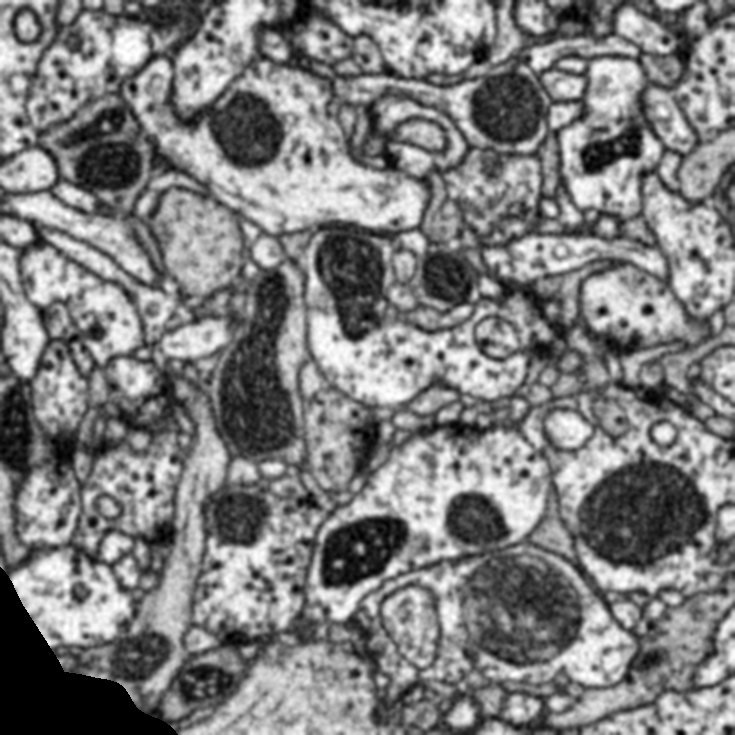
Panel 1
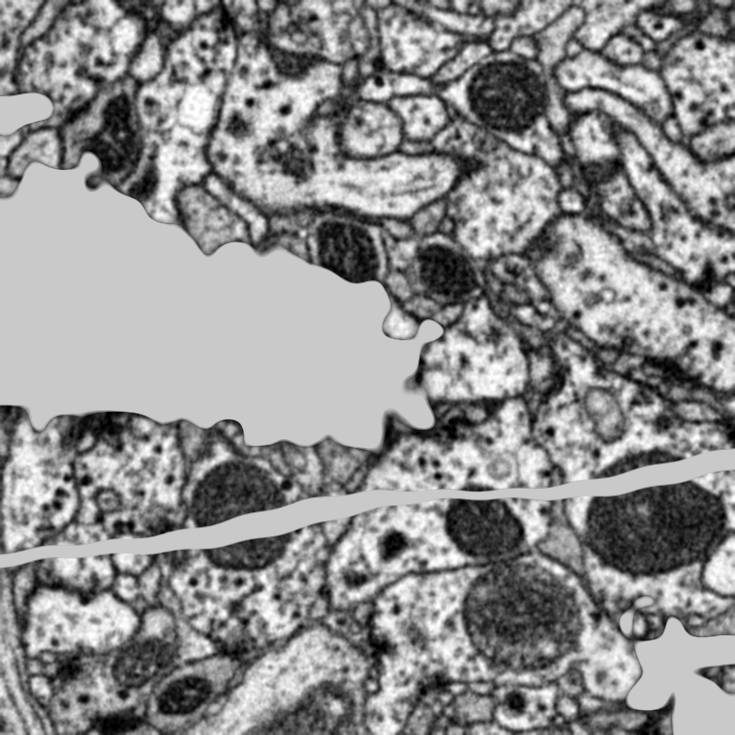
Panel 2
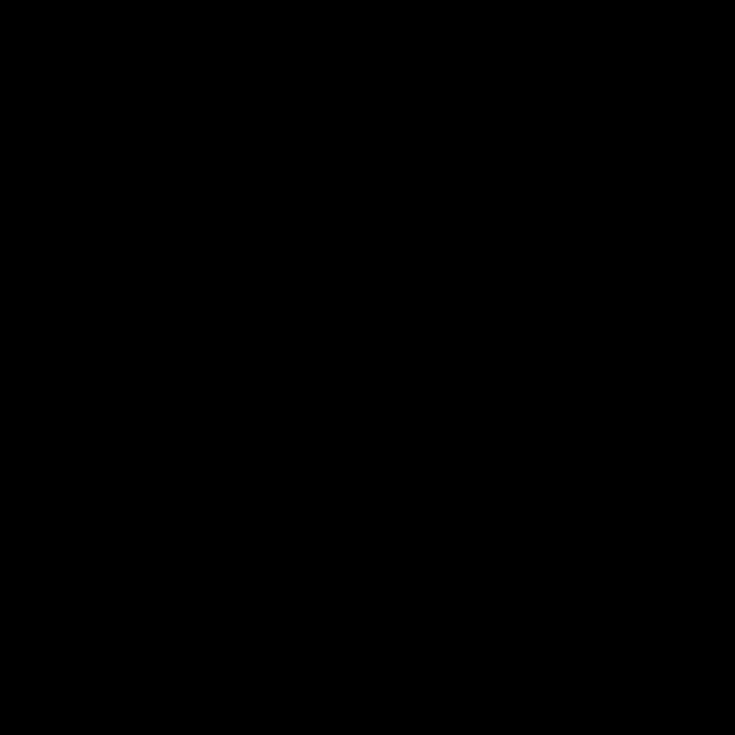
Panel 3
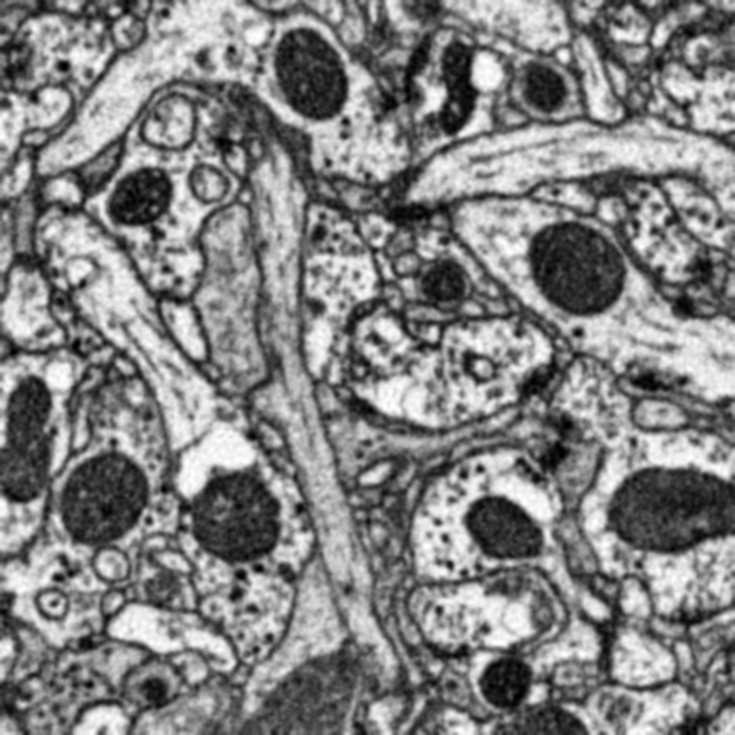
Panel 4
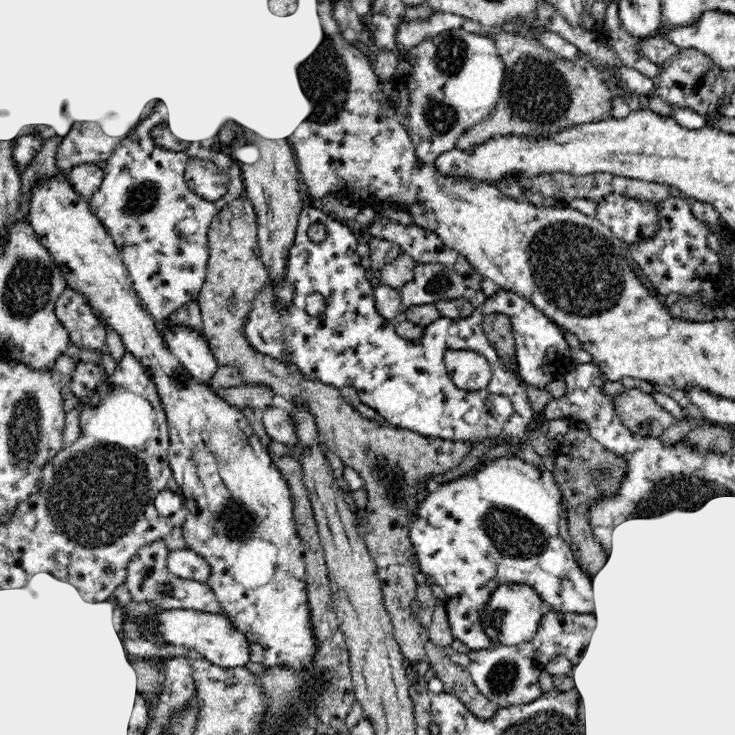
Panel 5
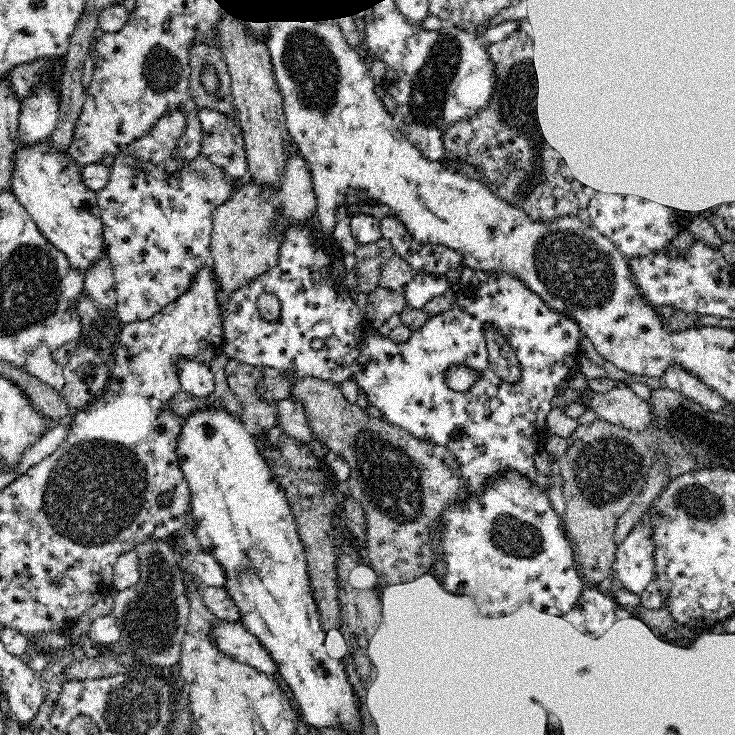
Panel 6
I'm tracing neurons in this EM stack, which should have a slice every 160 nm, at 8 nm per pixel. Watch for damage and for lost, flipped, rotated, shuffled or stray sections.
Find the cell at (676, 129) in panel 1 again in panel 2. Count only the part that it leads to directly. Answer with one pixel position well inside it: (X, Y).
(641, 88)

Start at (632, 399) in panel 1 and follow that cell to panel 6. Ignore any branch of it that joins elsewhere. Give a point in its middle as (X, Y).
(719, 536)

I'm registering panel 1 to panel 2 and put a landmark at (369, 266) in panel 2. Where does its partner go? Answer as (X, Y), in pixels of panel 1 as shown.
(370, 275)

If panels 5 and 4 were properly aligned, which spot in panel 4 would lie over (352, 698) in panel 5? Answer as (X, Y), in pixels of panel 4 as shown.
(352, 698)

